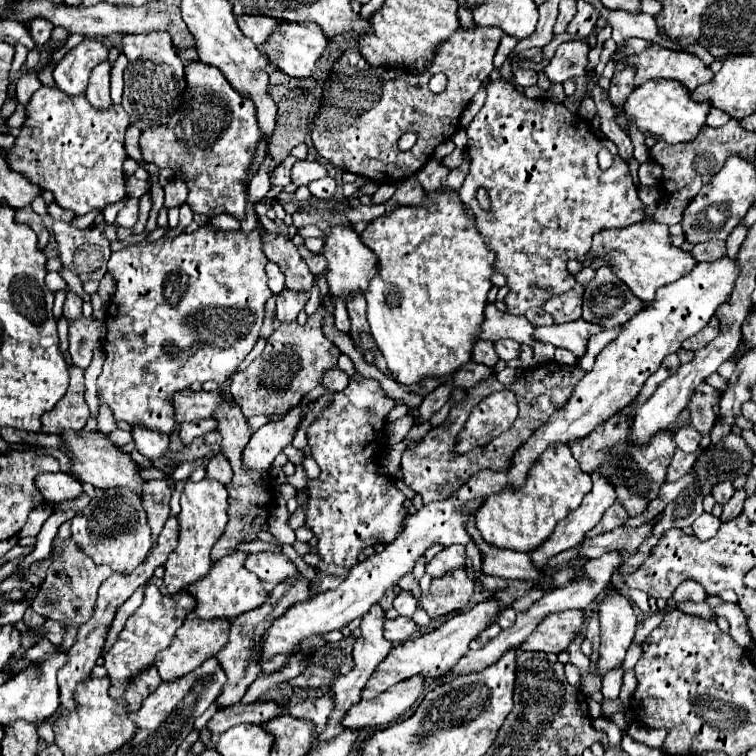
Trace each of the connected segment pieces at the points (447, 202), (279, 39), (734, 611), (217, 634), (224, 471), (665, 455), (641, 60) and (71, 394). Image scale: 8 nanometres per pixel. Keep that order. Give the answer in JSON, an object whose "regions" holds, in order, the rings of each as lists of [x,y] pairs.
{"regions":[[[[435,190],[435,192],[429,192],[427,194],[427,200],[421,204],[421,206],[401,206],[397,208],[395,212],[383,216],[383,218],[377,218],[373,220],[363,232],[361,232],[361,240],[377,254],[379,258],[379,264],[381,264],[381,270],[379,274],[369,282],[369,288],[365,292],[365,298],[367,298],[367,320],[371,324],[371,334],[373,334],[373,340],[377,344],[377,348],[381,350],[381,354],[385,356],[387,360],[387,366],[389,370],[393,372],[395,380],[401,384],[401,386],[413,386],[417,382],[421,382],[421,378],[441,378],[445,382],[449,382],[449,378],[453,378],[453,374],[471,362],[469,354],[473,354],[473,346],[475,342],[479,340],[479,334],[481,334],[481,322],[483,322],[483,312],[485,312],[485,306],[487,306],[487,292],[491,290],[491,274],[493,274],[493,262],[495,262],[495,254],[485,246],[479,230],[475,228],[475,218],[473,214],[465,208],[465,204],[459,200],[459,194],[457,192],[451,192],[451,190]]],[[[283,22],[265,44],[273,66],[295,78],[311,76],[327,50],[329,38],[317,24],[297,22]]],[[[724,603],[720,607],[712,609],[716,616],[723,616],[728,619],[730,630],[729,634],[742,648],[747,648],[751,642],[746,616],[738,603]]],[[[187,618],[181,626],[181,630],[177,630],[169,650],[163,650],[161,654],[157,654],[155,658],[155,666],[159,670],[159,676],[163,680],[173,680],[177,676],[183,676],[191,670],[195,670],[197,666],[201,666],[205,662],[205,658],[213,658],[223,646],[225,642],[229,642],[229,620],[199,620],[199,618]]],[[[215,454],[207,466],[207,476],[211,480],[219,480],[221,484],[229,484],[231,478],[233,478],[233,472],[231,472],[231,464],[229,460],[223,456],[223,454]]],[[[633,404],[625,406],[625,410],[621,410],[617,416],[609,418],[609,422],[603,422],[587,438],[581,438],[581,440],[569,444],[569,448],[571,448],[571,452],[573,452],[573,456],[579,462],[583,472],[591,474],[601,464],[603,474],[615,486],[617,500],[627,508],[629,516],[635,518],[637,514],[643,514],[645,506],[649,506],[649,502],[653,498],[657,498],[657,490],[665,484],[665,470],[673,458],[675,442],[671,440],[669,430],[665,430],[665,432],[655,434],[647,446],[641,446],[641,448],[627,446],[625,432],[627,432],[627,422],[631,422],[631,418],[629,418],[631,412],[633,412]]],[[[651,46],[641,54],[623,56],[615,70],[635,68],[635,84],[641,86],[647,80],[653,78],[671,78],[685,84],[689,90],[695,90],[697,86],[709,82],[715,74],[709,66],[705,66],[695,54],[689,52],[675,52],[663,46]]],[[[77,366],[69,368],[69,388],[67,394],[53,406],[53,410],[45,412],[41,422],[43,422],[43,432],[51,434],[61,434],[67,428],[81,430],[89,418],[89,406],[83,398],[85,394],[85,384],[83,384],[83,370]]]]}

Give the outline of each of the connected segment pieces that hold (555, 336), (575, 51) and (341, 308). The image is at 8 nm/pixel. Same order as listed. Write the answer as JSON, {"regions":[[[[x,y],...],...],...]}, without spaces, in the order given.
{"regions":[[[[579,318],[579,320],[569,322],[569,324],[537,326],[535,338],[541,342],[549,342],[557,348],[571,350],[577,358],[583,358],[587,354],[587,340],[602,330],[601,326],[593,326],[592,323]]],[[[587,38],[559,44],[553,60],[543,68],[551,82],[565,82],[575,76],[585,76],[589,44]]],[[[333,298],[333,304],[335,304],[335,326],[337,326],[337,330],[349,334],[349,330],[351,330],[351,320],[349,320],[349,314],[347,314],[347,306],[345,306],[345,302]]]]}

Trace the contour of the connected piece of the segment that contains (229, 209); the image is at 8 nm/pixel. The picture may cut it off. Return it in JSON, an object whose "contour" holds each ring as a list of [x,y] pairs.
{"contour":[[[203,62],[189,64],[185,66],[185,78],[187,78],[187,90],[183,94],[183,104],[177,110],[177,114],[173,114],[165,126],[155,130],[145,130],[141,134],[139,144],[143,150],[143,158],[155,162],[159,168],[171,166],[171,168],[181,168],[185,172],[189,186],[187,204],[195,214],[207,214],[209,218],[217,214],[231,214],[237,220],[245,220],[245,206],[251,204],[247,198],[249,166],[253,164],[257,142],[261,142],[261,130],[257,126],[255,106],[251,100],[233,92],[229,80],[215,66]]]}

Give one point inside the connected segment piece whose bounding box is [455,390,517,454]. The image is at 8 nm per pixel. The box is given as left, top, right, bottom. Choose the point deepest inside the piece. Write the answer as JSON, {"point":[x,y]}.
{"point":[493,415]}

